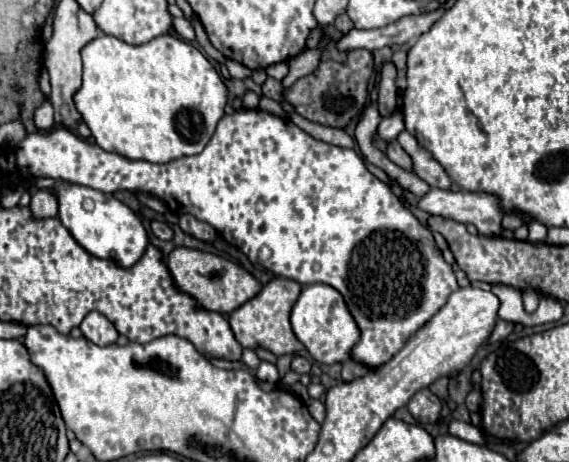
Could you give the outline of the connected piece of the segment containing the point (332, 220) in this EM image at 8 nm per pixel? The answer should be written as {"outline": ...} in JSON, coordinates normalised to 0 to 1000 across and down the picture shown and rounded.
{"outline":[[[427,238],[392,251],[353,333],[322,338],[293,355],[227,346],[213,333],[185,329],[170,312],[135,299],[135,290],[111,273],[97,273],[90,286],[76,281],[51,290],[30,316],[30,355],[44,377],[111,385],[185,420],[227,411],[234,420],[251,416],[272,424],[301,459],[336,463],[346,476],[371,485],[445,571],[459,571],[462,580],[533,619],[554,610],[585,619],[603,641],[610,671],[634,719],[631,740],[617,758],[617,775],[652,801],[680,788],[807,623],[793,571],[779,563],[775,541],[757,515],[757,498],[708,446],[677,394],[645,368],[641,351],[620,320],[554,303],[508,255],[480,251],[462,238]]]}

